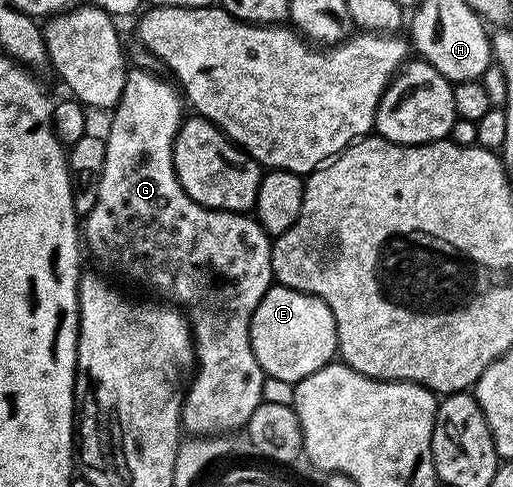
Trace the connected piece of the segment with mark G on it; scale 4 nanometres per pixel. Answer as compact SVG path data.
M130 69L126 73L123 96L119 100L119 104L113 107L111 111L113 119L109 122L109 134L104 135L103 180L99 180L99 200L95 200L95 208L91 208L91 212L84 215L83 218L83 242L88 253L90 250L93 253L94 260L102 266L102 268L100 267L102 271L110 270L110 272L105 271L110 275L122 274L123 277L130 278L131 281L138 282L139 285L146 286L149 290L154 290L158 294L158 296L156 295L158 299L180 308L187 315L189 329L193 331L195 373L191 378L193 383L191 381L188 383L185 400L181 403L181 425L188 433L189 430L193 433L190 435L213 436L218 432L223 432L219 430L237 430L240 426L241 429L248 427L251 412L255 412L255 408L263 400L267 375L261 371L259 360L255 360L255 352L251 348L251 340L249 339L249 329L251 328L251 316L255 312L255 308L259 308L259 300L263 300L263 296L275 282L273 269L271 268L273 243L256 217L250 216L248 213L230 214L223 210L208 210L206 206L201 206L195 200L191 200L191 196L187 196L187 192L183 192L183 188L175 176L175 164L173 163L175 136L183 121L183 113L181 114L183 94L168 77L165 78L160 78L159 75L152 74L149 70Z

